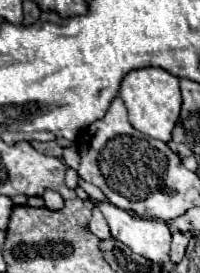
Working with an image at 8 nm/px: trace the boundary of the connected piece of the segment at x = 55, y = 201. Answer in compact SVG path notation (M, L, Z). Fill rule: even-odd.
M48 189L42 197L44 197L44 201L46 201L46 207L48 207L48 209L60 211L60 209L64 207L64 199L62 199L56 191L52 191L52 189Z

